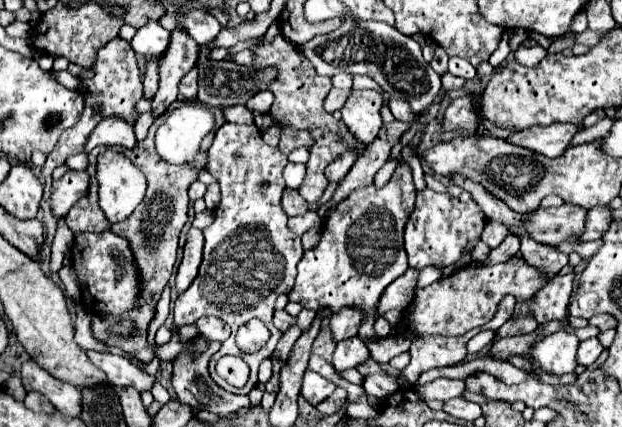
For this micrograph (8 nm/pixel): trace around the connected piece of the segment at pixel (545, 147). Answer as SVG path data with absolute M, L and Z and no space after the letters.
M549 124L549 126L531 126L521 132L511 134L507 140L513 144L519 144L523 148L529 148L533 152L539 152L549 158L557 158L567 150L575 138L575 134L581 132L581 126L573 124Z

